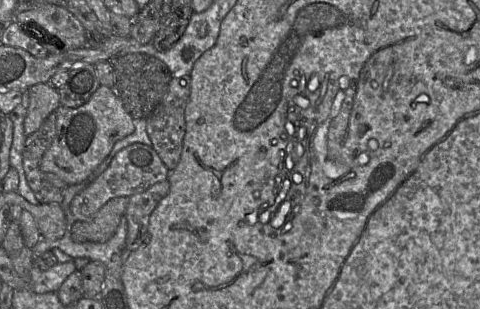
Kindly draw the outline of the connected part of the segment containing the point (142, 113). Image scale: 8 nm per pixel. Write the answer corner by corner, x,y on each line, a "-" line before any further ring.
124,53
112,57
109,62
115,70
112,87
133,119
147,119
168,91
173,77
167,65
154,55
147,53

